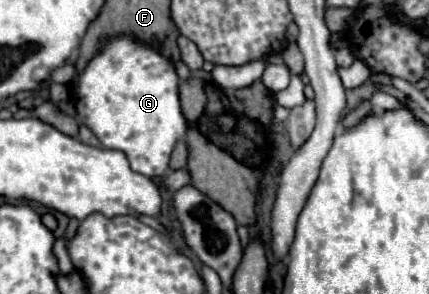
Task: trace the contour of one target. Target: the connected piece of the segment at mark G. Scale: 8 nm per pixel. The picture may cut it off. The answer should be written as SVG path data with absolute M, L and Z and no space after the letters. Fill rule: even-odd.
M111 38L77 80L77 118L103 144L127 156L131 170L155 178L169 172L169 156L187 132L173 64L135 38Z

